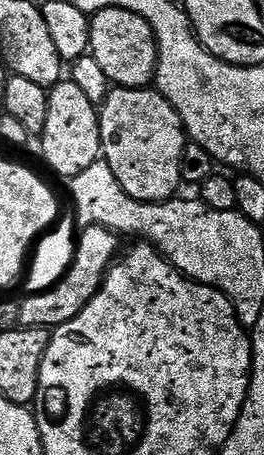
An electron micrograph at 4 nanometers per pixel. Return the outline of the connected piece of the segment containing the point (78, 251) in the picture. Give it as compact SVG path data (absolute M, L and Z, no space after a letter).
M83 227L77 235L71 266L63 278L45 291L28 294L28 299L19 303L18 326L54 329L62 323L73 321L73 317L77 317L77 313L81 313L81 309L85 309L85 305L89 305L91 298L99 292L99 286L120 254L119 242L120 236L114 231L104 227Z

